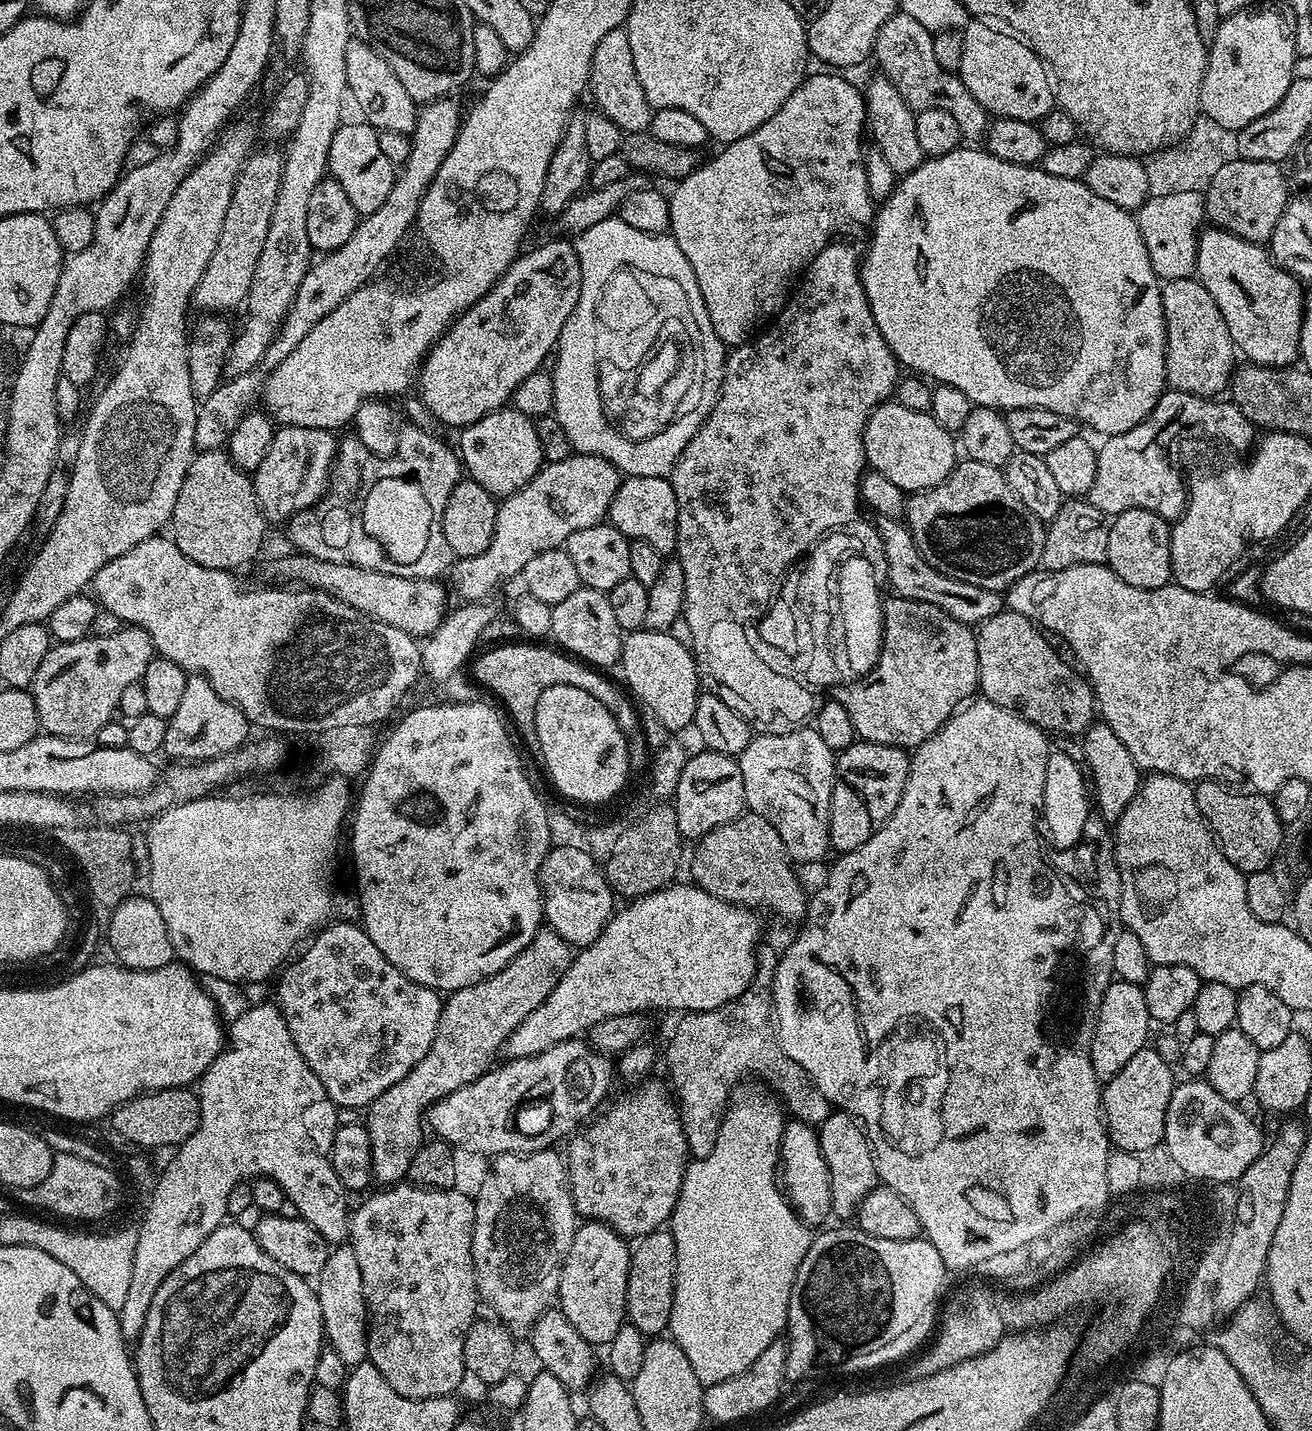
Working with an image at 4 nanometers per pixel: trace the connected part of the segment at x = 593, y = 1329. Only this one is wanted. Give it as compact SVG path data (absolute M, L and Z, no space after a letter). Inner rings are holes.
M589 1220L577 1227L574 1242L570 1242L570 1250L560 1271L558 1308L574 1326L574 1330L578 1330L578 1334L582 1334L582 1338L586 1338L586 1342L590 1345L608 1345L614 1334L618 1334L621 1325L626 1322L626 1286L631 1257L629 1241L618 1235L609 1224Z

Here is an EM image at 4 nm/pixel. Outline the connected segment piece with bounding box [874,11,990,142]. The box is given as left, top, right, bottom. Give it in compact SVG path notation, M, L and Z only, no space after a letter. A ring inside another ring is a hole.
M897 11L890 17L886 26L878 30L878 38L874 49L874 60L880 63L879 71L894 86L898 86L898 94L906 98L906 102L917 113L922 110L946 110L958 122L961 137L968 142L980 142L988 135L990 113L966 90L955 72L947 72L938 66L938 58L934 54L933 33L922 26L922 22L914 22L910 14ZM980 140L980 141L976 141Z

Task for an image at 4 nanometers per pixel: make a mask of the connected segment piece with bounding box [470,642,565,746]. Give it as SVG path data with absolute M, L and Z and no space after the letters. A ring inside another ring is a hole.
M528 642L497 643L487 650L489 652L481 651L471 661L473 678L482 687L489 688L508 707L508 712L519 731L519 739L524 741L525 738L530 738L530 746L535 745L534 710L538 706L542 690L550 686L560 686L560 660L565 653L552 646L548 646L548 656L544 656L544 646L537 652L528 652ZM532 660L540 660L540 664L532 664ZM532 672L536 672L536 676L532 676Z

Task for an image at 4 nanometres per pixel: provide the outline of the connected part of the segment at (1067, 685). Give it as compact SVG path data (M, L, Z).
M1005 610L999 612L994 618L984 621L976 632L978 670L980 671L978 688L983 699L994 702L1003 708L1009 708L1011 712L1021 716L1023 720L1035 724L1037 729L1048 734L1076 738L1087 732L1094 723L1094 717L1098 712L1096 697L1092 695L1092 685L1075 667L1072 669L1052 649L1051 642L1053 643L1033 621L1027 620L1026 617L1017 612Z

